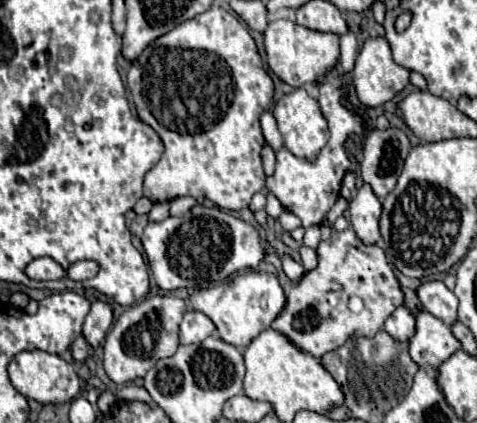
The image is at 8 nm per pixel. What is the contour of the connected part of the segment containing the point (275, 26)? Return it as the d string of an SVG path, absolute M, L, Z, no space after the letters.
M289 19L269 21L263 33L263 43L267 51L269 69L291 87L315 83L317 79L321 79L321 75L325 75L325 71L329 71L329 67L333 67L333 63L339 61L339 37L337 35L313 31Z

